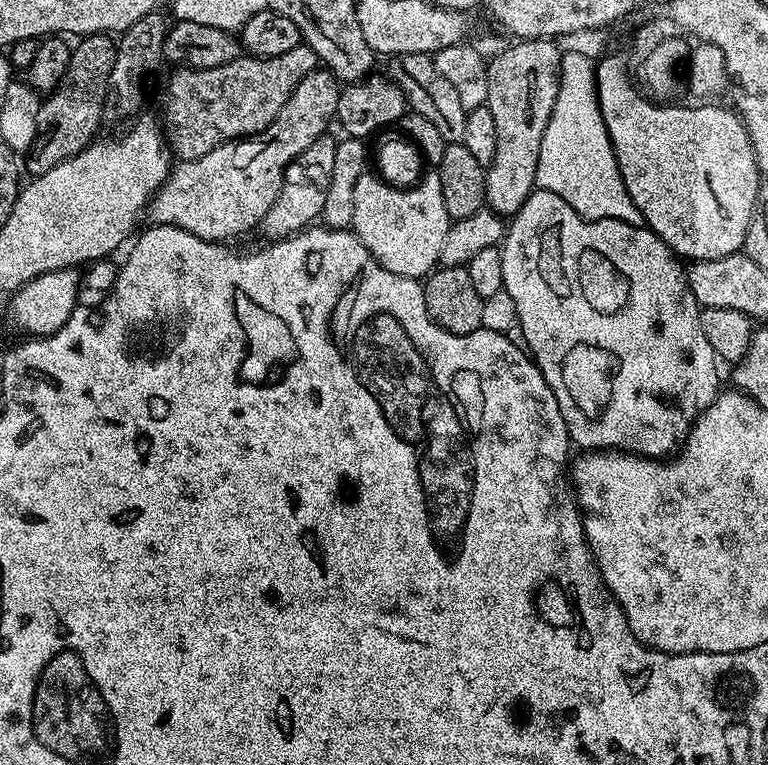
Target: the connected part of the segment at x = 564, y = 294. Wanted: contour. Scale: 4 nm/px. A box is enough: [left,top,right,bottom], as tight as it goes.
[500,188,722,458]

